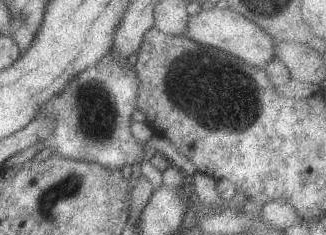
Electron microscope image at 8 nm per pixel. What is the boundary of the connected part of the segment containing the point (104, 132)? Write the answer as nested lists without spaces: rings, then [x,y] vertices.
[[[110,54],[104,57],[96,66],[82,71],[63,90],[62,94],[52,97],[43,104],[39,113],[48,113],[56,119],[56,130],[49,139],[42,141],[40,145],[52,147],[57,156],[75,159],[76,161],[86,161],[98,163],[109,169],[121,169],[124,165],[135,166],[140,164],[144,156],[142,143],[138,141],[130,130],[130,117],[137,108],[137,98],[139,98],[140,81],[136,78],[136,71],[126,66],[125,61],[115,61],[110,58]]]

